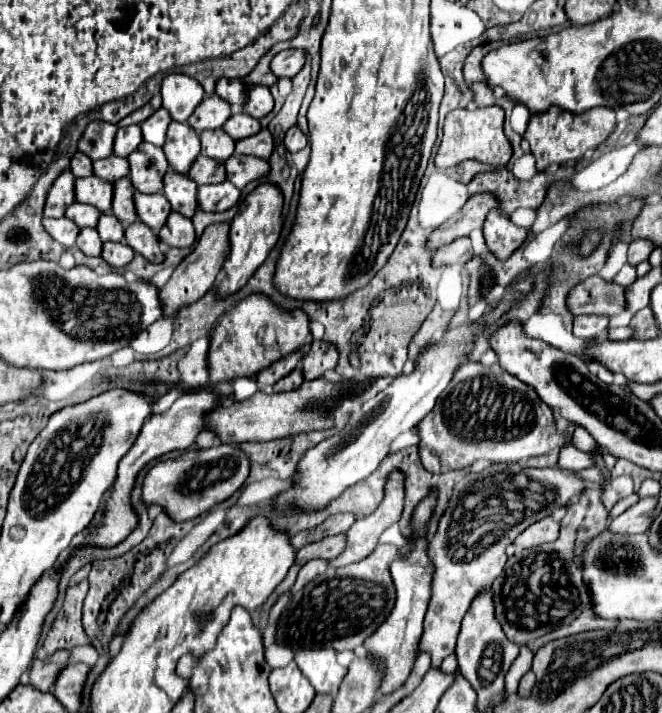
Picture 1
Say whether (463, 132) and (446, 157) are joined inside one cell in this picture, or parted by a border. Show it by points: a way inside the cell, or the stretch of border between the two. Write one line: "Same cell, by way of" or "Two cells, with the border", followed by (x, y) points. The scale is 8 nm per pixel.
Same cell, by way of (462, 148)

